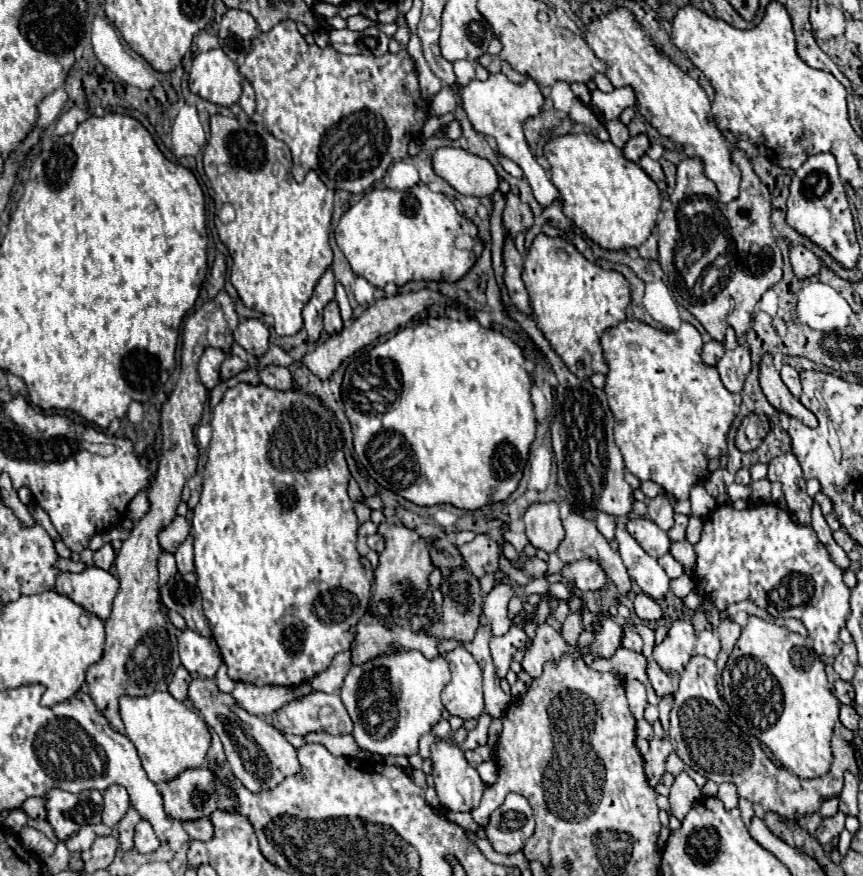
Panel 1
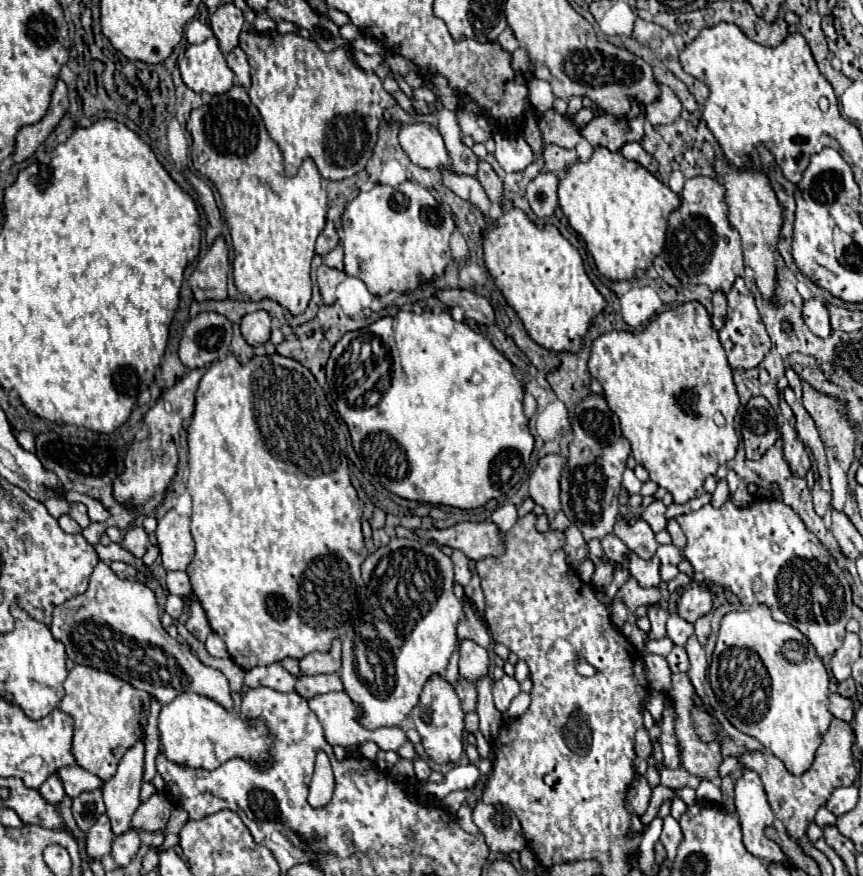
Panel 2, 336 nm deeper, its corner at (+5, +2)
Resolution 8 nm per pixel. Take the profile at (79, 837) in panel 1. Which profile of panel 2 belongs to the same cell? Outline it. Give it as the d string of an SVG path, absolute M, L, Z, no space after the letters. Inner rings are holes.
M51 774L51 776L43 782L43 786L39 788L39 792L41 792L41 796L43 796L47 802L51 802L51 804L59 804L61 798L65 796L65 788L63 788L63 784L61 784L61 780L59 780L57 774Z

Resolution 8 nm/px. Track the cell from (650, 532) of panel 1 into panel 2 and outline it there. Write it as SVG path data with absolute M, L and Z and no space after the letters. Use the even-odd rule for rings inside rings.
M619 518L615 522L615 530L613 534L625 542L625 546L635 552L637 556L649 560L655 556L657 552L657 542L655 542L655 534L649 528L647 522L643 522L641 518L635 522L635 526L627 526L627 518Z

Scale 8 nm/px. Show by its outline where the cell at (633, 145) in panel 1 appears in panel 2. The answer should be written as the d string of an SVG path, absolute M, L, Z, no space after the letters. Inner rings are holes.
M639 114L635 120L597 116L585 128L581 128L581 136L585 136L593 148L603 146L611 152L619 152L625 142L639 142L643 138L643 122L643 114Z

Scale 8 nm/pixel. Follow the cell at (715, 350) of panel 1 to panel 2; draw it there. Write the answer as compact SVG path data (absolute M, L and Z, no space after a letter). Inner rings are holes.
M715 292L713 294L713 316L711 316L715 330L723 328L725 318L727 318L727 298L723 292Z

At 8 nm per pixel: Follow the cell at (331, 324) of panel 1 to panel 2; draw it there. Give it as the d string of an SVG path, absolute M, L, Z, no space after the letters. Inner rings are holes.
M321 264L317 268L317 282L319 282L321 296L323 296L325 304L333 304L335 302L335 288L337 288L337 284L343 278L345 278L345 272L341 272L337 268L331 268L327 264Z

